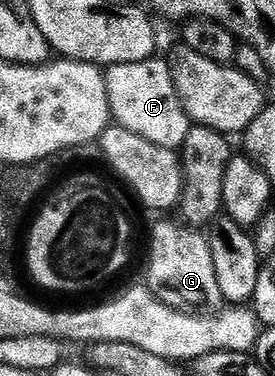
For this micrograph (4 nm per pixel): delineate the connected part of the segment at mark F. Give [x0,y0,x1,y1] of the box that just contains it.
[106,56,194,151]

